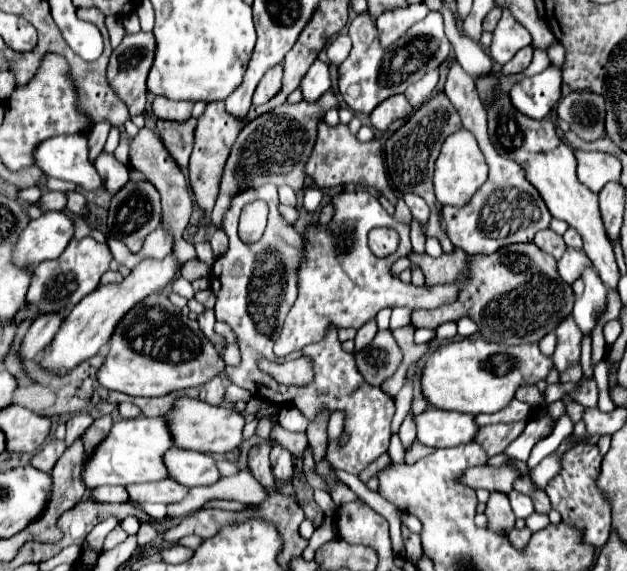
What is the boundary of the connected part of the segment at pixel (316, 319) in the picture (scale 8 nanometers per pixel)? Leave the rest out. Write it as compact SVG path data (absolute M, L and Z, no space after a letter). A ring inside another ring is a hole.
M341 190L331 196L331 204L335 208L331 222L325 226L311 224L303 232L303 254L297 268L299 294L275 342L275 356L287 356L295 350L303 350L313 342L319 342L327 334L329 326L357 330L365 322L375 318L377 312L383 308L407 306L411 310L417 308L433 310L447 302L457 300L459 296L457 284L419 288L419 286L405 284L391 274L393 262L411 252L409 226L391 218L381 206L381 202L377 200L377 196L369 194L367 190L353 190L353 192ZM375 226L387 226L399 232L401 244L395 254L387 258L377 258L371 254L367 246L367 232Z

